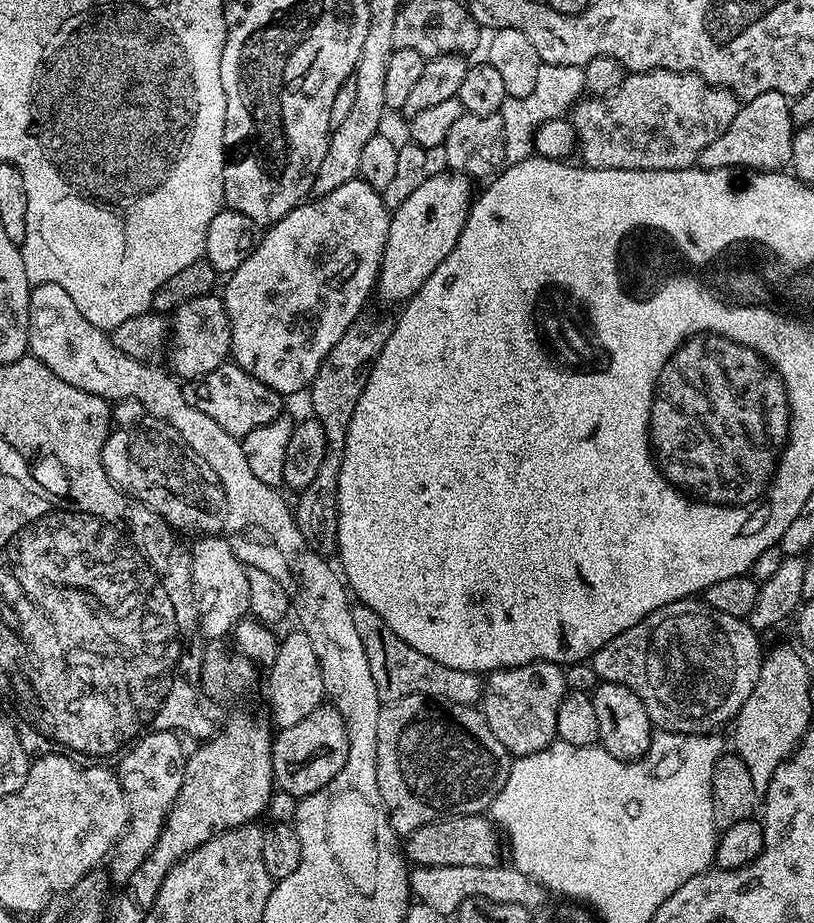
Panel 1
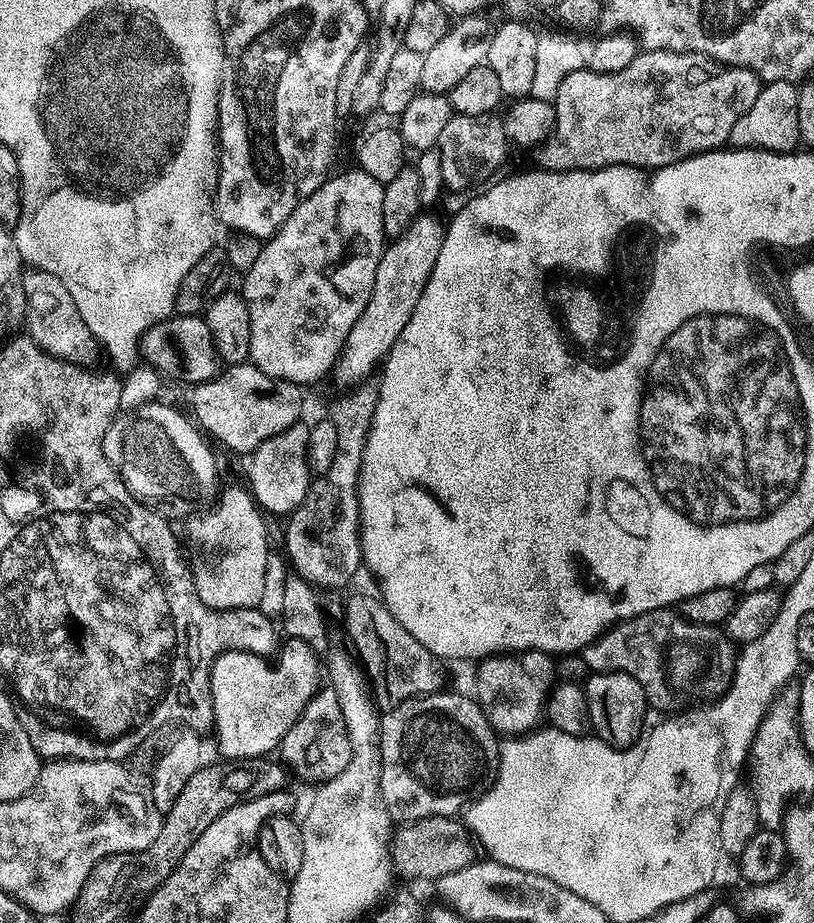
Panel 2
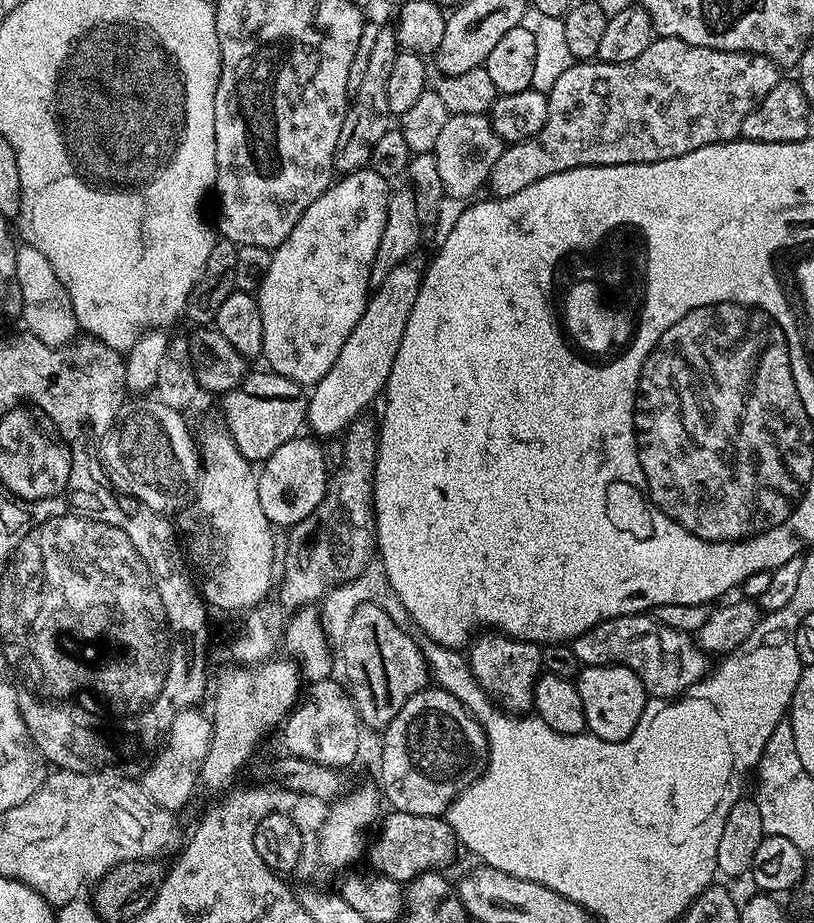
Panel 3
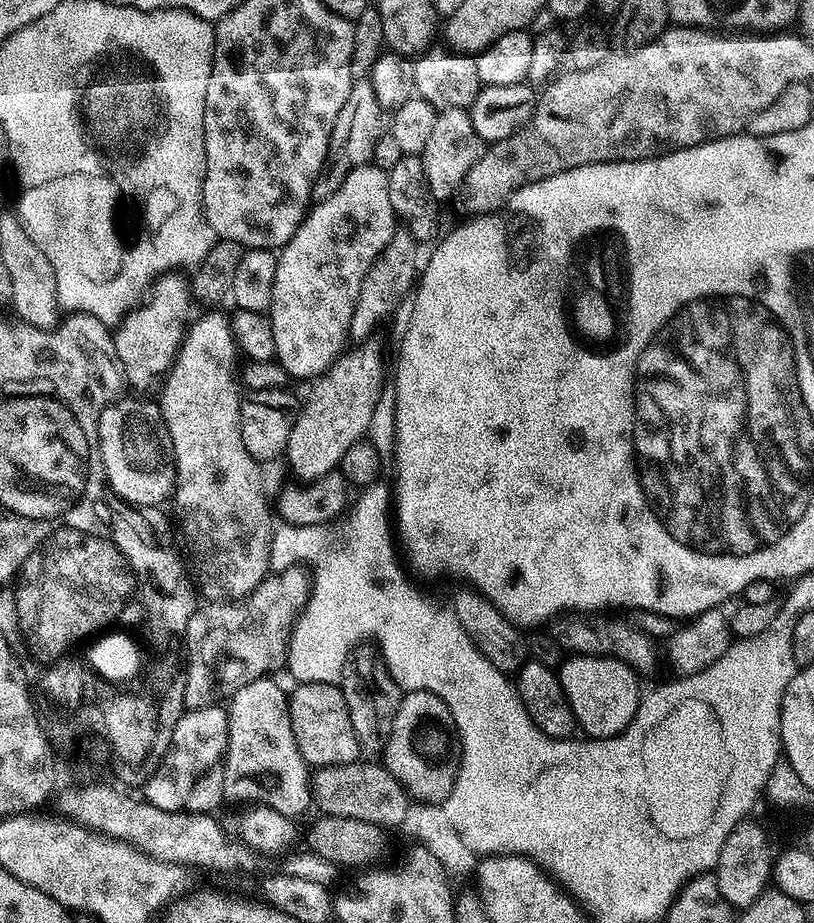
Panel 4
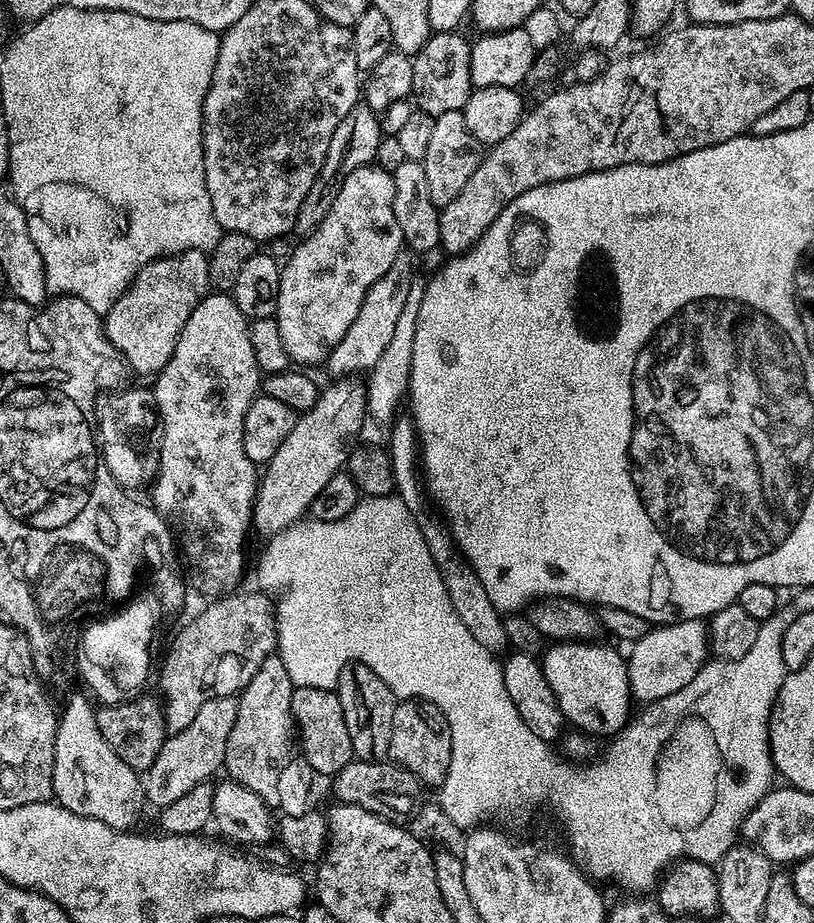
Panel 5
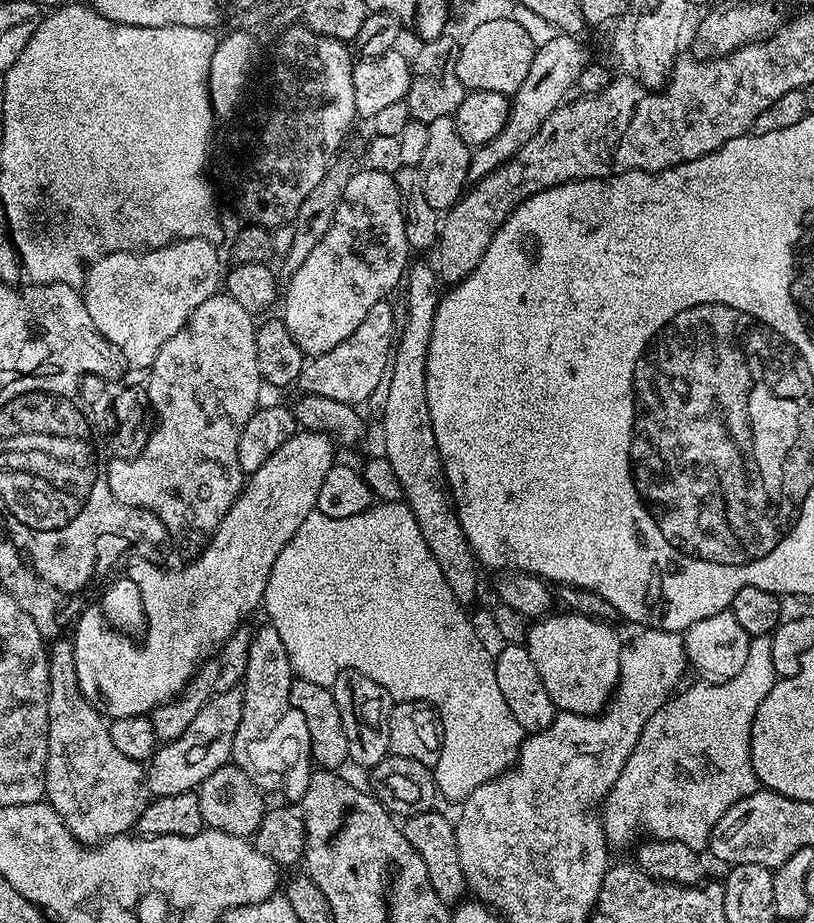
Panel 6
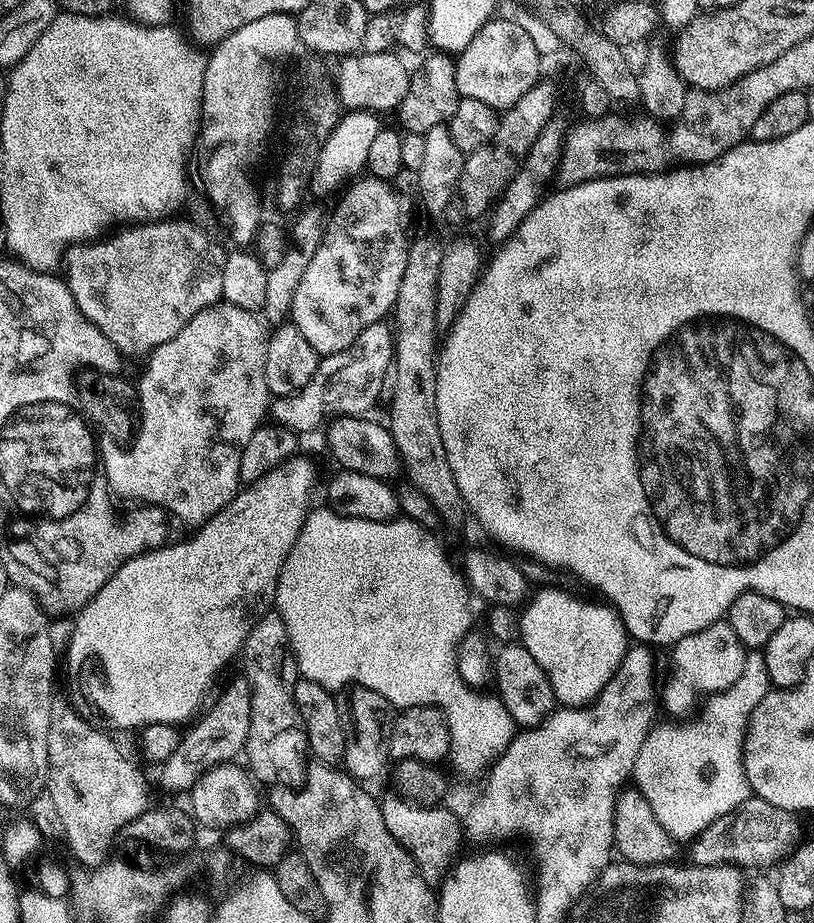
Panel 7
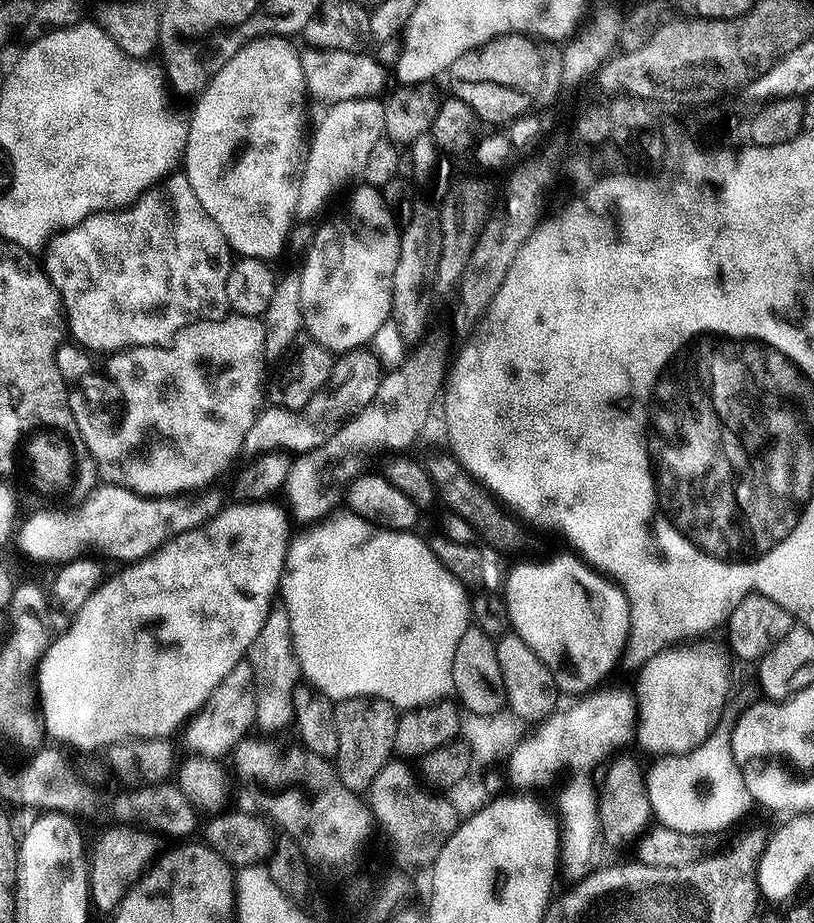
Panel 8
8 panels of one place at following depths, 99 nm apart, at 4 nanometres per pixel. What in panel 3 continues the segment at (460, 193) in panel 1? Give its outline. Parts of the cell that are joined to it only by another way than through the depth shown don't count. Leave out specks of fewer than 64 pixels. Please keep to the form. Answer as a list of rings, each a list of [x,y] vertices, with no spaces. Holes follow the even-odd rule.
[[[412,262],[400,264],[380,284],[375,285],[374,291],[368,297],[368,305],[364,308],[362,318],[350,330],[350,338],[342,345],[338,358],[334,358],[334,366],[326,370],[326,374],[311,389],[308,396],[307,427],[317,437],[339,437],[345,428],[349,428],[358,417],[369,411],[372,403],[377,403],[378,397],[388,386],[390,370],[394,366],[394,358],[398,358],[398,346],[402,346],[402,334],[406,334],[406,322],[410,322],[410,310],[414,310],[414,302],[418,302],[418,290],[422,279],[421,269],[416,269]]]

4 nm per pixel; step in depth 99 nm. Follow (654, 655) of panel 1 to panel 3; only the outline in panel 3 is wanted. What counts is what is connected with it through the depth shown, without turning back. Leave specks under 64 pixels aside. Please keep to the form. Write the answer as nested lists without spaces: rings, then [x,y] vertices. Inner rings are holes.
[[[652,614],[615,616],[603,620],[598,622],[598,626],[586,630],[586,634],[575,636],[570,643],[574,658],[578,658],[582,666],[621,664],[634,670],[652,698],[675,698],[704,679],[710,671],[709,653],[702,651],[689,633],[658,623]]]

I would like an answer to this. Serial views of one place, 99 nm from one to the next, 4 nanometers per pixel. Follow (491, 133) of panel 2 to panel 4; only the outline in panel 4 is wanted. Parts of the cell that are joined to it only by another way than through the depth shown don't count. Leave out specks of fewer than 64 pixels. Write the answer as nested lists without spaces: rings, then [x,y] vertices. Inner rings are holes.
[[[446,108],[437,115],[430,139],[419,158],[424,163],[426,180],[429,182],[431,196],[436,202],[448,200],[459,193],[464,185],[466,174],[474,170],[478,158],[482,158],[486,142],[474,130],[472,113],[467,108]]]

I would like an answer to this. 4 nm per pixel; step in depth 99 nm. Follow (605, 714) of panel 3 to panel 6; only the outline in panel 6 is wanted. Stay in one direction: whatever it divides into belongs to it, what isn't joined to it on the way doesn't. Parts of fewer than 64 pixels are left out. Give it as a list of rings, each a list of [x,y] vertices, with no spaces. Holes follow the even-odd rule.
[[[549,614],[529,627],[526,647],[530,658],[534,658],[534,666],[538,666],[538,675],[542,678],[542,686],[546,686],[546,694],[550,694],[560,712],[573,712],[579,716],[597,715],[604,711],[620,680],[622,640],[616,637],[611,623],[575,614],[556,615]]]

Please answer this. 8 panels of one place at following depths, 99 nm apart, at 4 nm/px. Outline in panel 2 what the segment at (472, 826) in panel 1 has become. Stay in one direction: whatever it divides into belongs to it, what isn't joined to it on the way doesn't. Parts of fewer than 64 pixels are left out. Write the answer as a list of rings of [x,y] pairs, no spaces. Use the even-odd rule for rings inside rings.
[[[431,816],[395,829],[392,837],[392,867],[397,877],[434,882],[442,874],[454,874],[477,859],[478,844],[463,819],[456,816]]]

